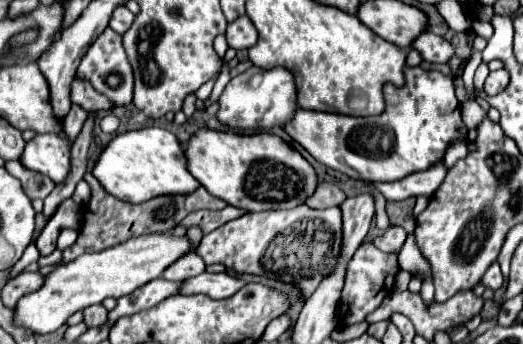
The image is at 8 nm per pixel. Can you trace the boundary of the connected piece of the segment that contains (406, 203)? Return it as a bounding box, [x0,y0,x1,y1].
[386,198,416,234]

